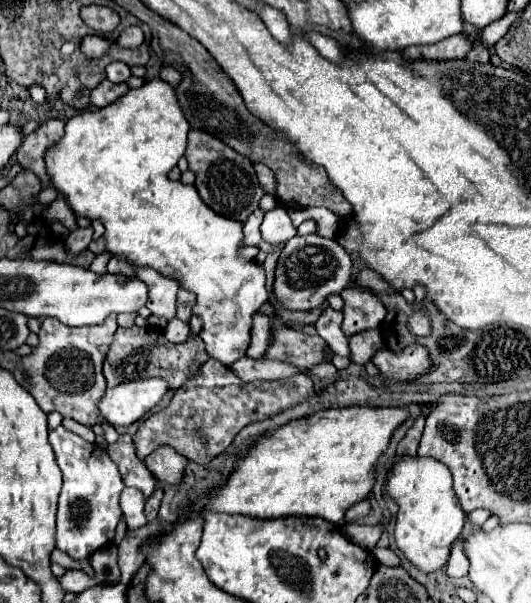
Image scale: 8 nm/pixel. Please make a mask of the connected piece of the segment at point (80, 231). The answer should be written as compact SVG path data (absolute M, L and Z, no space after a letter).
M77 228L75 232L69 234L69 238L67 238L67 242L65 242L67 250L69 250L71 254L83 252L83 250L89 246L89 242L91 242L91 234L93 234L91 228Z

